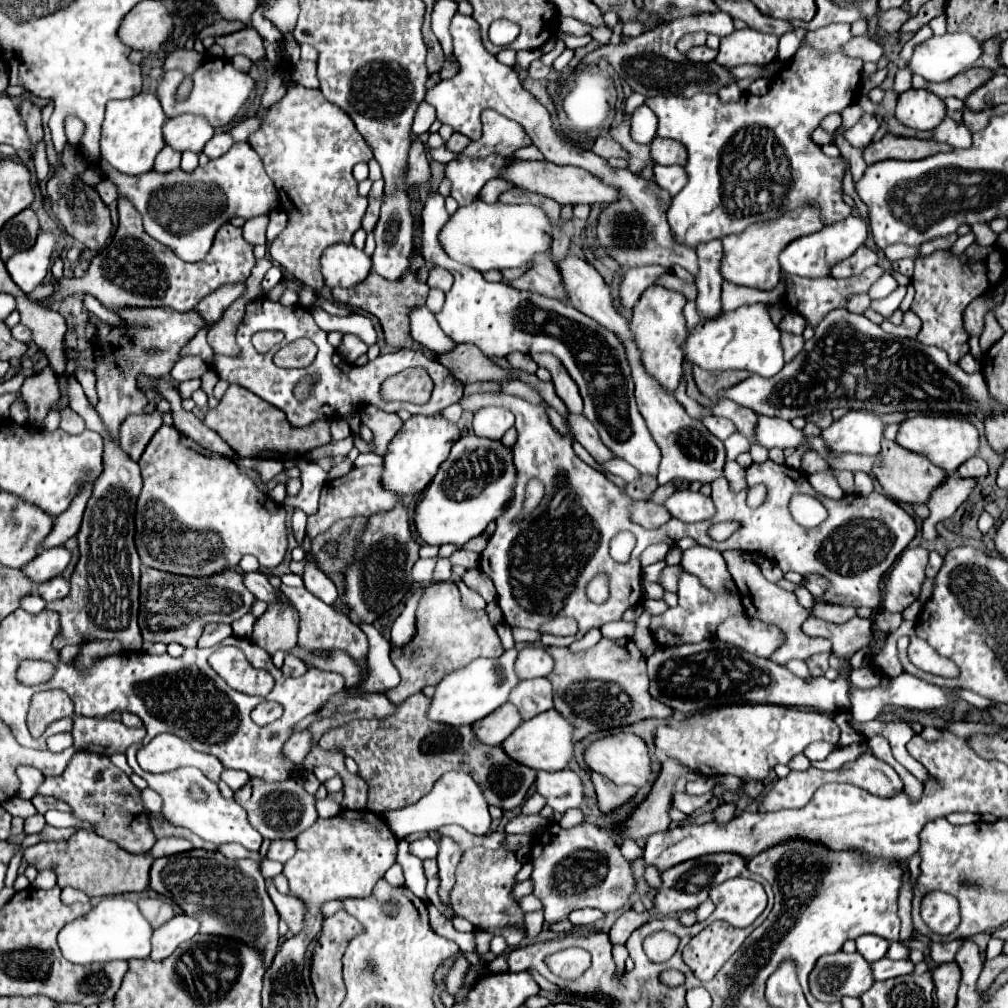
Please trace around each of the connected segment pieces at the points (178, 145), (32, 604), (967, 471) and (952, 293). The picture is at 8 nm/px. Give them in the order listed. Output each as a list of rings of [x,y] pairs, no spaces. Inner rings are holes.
[[[183,113],[173,117],[163,127],[163,137],[167,145],[175,147],[177,151],[195,151],[201,153],[205,143],[215,135],[215,129],[203,115]]]
[[[29,595],[29,597],[23,597],[21,607],[23,607],[25,611],[29,611],[29,613],[39,613],[39,611],[43,611],[43,609],[47,607],[47,603],[45,603],[45,599],[39,597],[39,595]]]
[[[971,457],[967,459],[967,463],[963,463],[959,469],[957,469],[957,475],[967,479],[967,477],[973,477],[973,479],[983,479],[987,477],[987,463],[981,459],[981,457]]]
[[[973,243],[961,257],[951,257],[949,251],[935,251],[927,257],[915,259],[913,287],[917,293],[911,311],[923,321],[917,341],[943,349],[951,363],[959,363],[959,359],[969,353],[969,335],[963,327],[963,311],[975,297],[983,295],[1003,279],[1005,263],[1005,251],[1001,251],[999,245],[979,247],[977,243]]]

